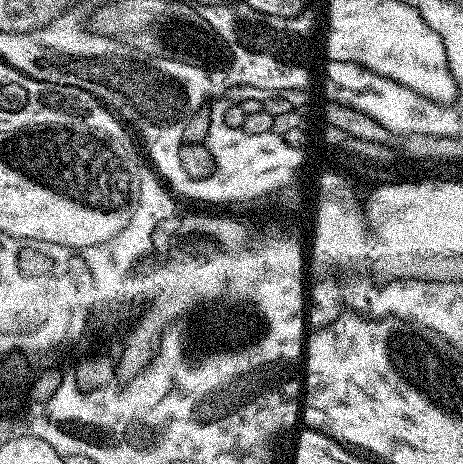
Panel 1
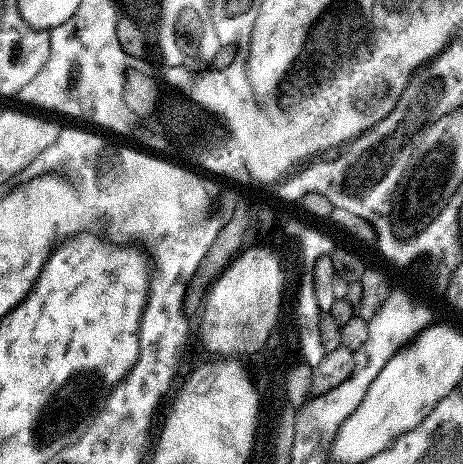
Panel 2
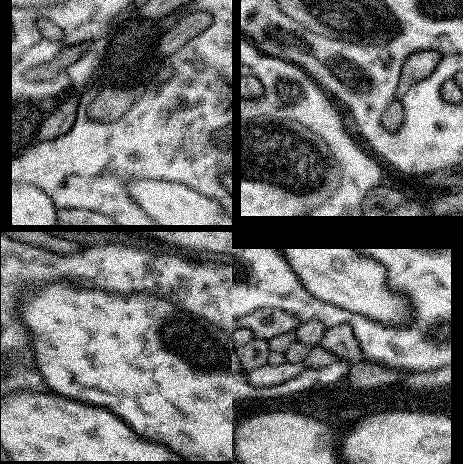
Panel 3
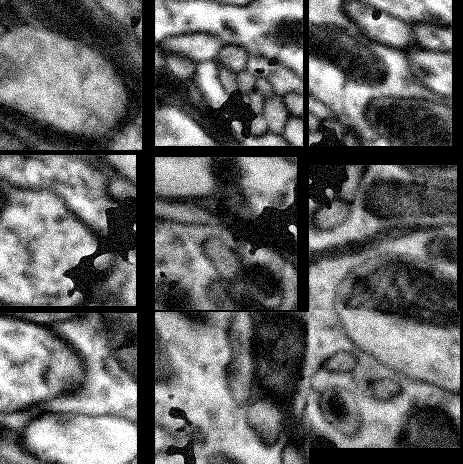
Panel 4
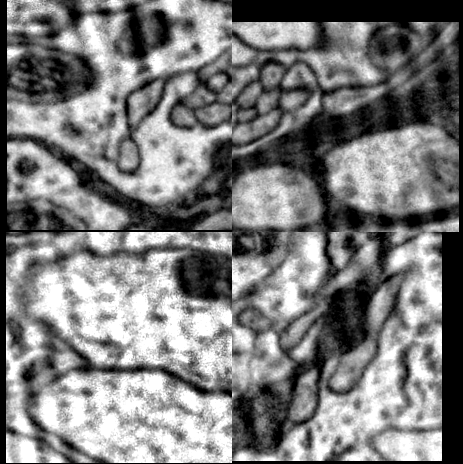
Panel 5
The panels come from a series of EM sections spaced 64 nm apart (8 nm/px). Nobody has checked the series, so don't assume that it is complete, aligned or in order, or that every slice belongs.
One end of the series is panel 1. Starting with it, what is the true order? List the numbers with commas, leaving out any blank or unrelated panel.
1, 4, 2, 3, 5

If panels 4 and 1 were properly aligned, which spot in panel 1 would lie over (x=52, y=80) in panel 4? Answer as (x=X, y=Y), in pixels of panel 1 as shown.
(x=436, y=216)

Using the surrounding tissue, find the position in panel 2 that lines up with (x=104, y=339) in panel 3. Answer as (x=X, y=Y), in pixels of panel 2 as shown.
(x=102, y=301)

